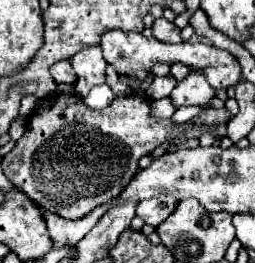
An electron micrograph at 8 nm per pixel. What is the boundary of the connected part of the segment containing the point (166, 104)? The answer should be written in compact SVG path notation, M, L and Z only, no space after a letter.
M162 98L162 100L156 100L156 102L150 102L150 108L152 108L152 116L160 118L160 120L172 118L172 114L174 114L174 108L170 106L170 98Z

